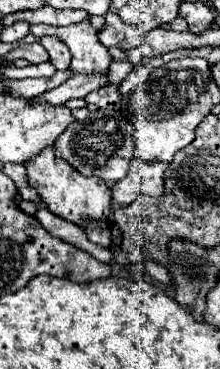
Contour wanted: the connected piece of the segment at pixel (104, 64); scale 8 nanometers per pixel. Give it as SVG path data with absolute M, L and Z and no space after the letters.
M88 20L70 24L70 26L46 26L46 24L34 24L30 26L30 32L38 38L54 34L60 38L72 52L72 70L74 72L96 72L96 74L106 74L108 66L112 62L108 48L100 44L98 32L90 26Z

